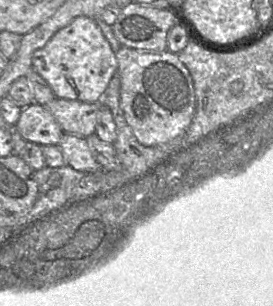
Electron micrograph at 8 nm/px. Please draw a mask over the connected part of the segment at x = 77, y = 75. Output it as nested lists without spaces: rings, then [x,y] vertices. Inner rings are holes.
[[[86,16],[75,18],[32,56],[32,68],[47,82],[55,97],[82,102],[101,101],[117,67],[116,53],[95,18]]]

